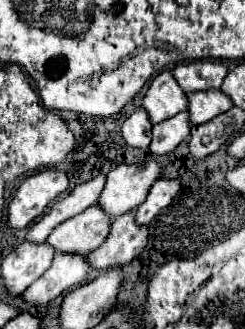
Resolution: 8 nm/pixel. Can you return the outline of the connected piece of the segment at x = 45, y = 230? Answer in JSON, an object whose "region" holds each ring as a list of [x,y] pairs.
{"region":[[[100,174],[100,176],[96,176],[94,180],[76,186],[66,198],[54,202],[52,208],[50,208],[50,212],[44,214],[44,216],[40,218],[40,222],[36,222],[36,224],[28,230],[26,240],[28,240],[28,242],[34,242],[34,244],[46,242],[46,238],[50,236],[50,232],[52,232],[58,224],[62,224],[64,220],[68,220],[68,218],[72,218],[72,216],[84,212],[86,208],[94,206],[94,204],[98,202],[98,196],[100,196],[102,188],[104,188],[104,178],[106,178],[106,176]]]}

